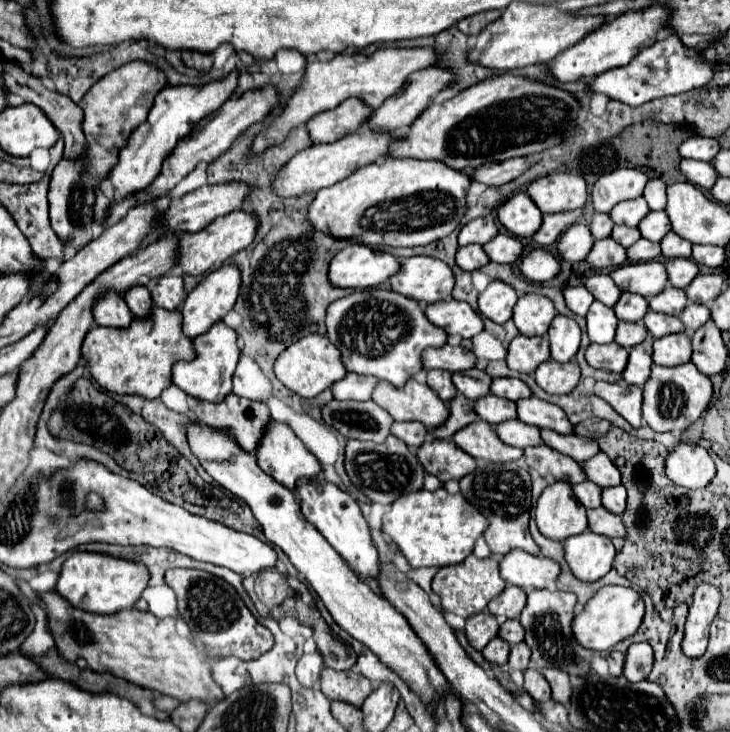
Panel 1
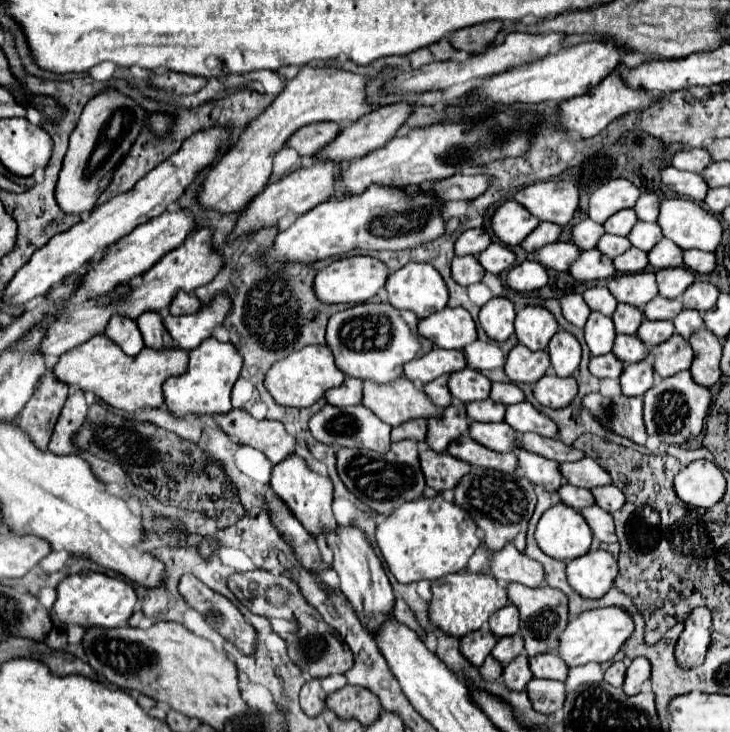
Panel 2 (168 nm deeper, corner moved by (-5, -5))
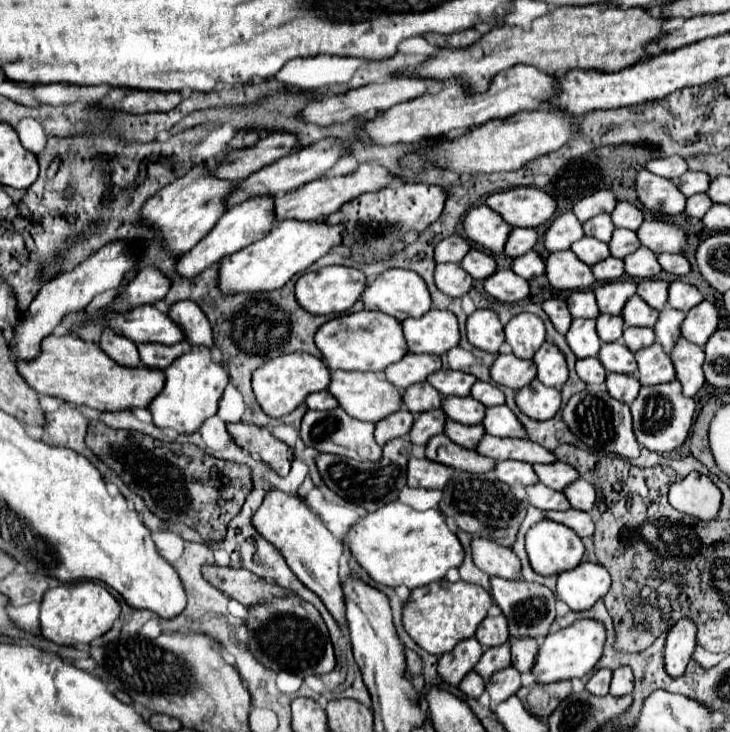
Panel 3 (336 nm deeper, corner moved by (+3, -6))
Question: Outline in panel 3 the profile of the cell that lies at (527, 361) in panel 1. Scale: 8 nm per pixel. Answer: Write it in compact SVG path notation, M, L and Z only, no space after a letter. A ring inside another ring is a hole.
M512 353L498 355L494 365L490 367L490 377L494 379L496 385L504 385L518 391L536 377L536 367L534 361L518 359Z

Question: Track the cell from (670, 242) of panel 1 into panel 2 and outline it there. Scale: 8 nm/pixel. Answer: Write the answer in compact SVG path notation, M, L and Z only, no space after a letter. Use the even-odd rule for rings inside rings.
M662 240L654 246L654 250L648 252L648 260L650 266L660 270L660 268L676 268L682 266L682 250L678 250L678 246L674 246L674 242L670 240Z

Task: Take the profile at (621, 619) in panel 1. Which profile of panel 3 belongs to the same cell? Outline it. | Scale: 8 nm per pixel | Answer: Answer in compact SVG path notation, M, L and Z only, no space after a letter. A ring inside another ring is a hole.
M580 619L572 623L566 629L560 629L556 633L548 633L542 647L538 649L532 675L536 677L536 683L554 683L562 679L574 679L574 677L584 677L602 657L602 647L604 647L606 631L604 625L592 619Z

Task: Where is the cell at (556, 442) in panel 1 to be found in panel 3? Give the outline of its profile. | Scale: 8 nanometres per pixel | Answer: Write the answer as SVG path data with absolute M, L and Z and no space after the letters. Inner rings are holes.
M492 435L482 437L482 443L478 443L476 453L490 457L494 461L500 461L500 459L518 459L526 463L554 463L556 461L556 457L538 443L532 443L528 439L500 439Z

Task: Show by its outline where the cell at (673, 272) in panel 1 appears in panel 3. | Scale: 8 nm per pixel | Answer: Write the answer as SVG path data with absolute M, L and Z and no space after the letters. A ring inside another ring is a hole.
M642 279L638 281L636 293L656 311L662 311L666 307L668 297L668 281L662 279Z

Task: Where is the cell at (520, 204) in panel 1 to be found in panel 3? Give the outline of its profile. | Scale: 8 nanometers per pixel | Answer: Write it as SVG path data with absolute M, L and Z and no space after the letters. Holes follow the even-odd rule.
M478 205L466 213L462 229L464 229L464 237L468 241L472 241L492 253L502 253L504 243L512 231L512 225L504 223L504 219L498 217L498 213L490 211L490 207Z

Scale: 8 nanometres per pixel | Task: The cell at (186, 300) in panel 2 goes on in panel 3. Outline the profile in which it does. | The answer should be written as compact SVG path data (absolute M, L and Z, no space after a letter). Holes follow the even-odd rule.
M178 301L170 307L168 315L184 331L184 341L188 345L200 345L200 347L208 347L208 349L214 347L212 327L196 303Z

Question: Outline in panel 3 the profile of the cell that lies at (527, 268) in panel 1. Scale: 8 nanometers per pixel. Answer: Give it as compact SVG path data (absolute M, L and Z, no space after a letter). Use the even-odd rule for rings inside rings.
M510 269L496 271L484 281L484 291L502 303L514 303L524 299L528 295L528 289L528 281L518 277Z

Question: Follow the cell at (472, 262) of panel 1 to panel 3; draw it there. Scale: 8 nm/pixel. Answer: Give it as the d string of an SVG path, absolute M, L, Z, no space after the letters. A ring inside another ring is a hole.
M456 263L436 265L434 283L444 295L450 297L462 297L472 289L472 277L466 271L462 271L462 267Z

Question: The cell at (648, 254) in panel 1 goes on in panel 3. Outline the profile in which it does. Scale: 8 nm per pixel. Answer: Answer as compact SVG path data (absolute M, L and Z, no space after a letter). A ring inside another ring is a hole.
M608 257L608 259L592 265L592 273L594 273L596 281L616 281L616 279L622 279L624 277L622 259Z

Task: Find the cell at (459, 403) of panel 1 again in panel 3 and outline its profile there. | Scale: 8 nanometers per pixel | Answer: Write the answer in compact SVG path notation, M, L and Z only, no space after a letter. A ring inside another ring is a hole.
M430 409L430 411L420 413L414 419L414 427L408 433L410 441L414 445L422 445L424 447L430 437L434 437L434 435L444 431L444 421L446 421L446 415L440 409Z

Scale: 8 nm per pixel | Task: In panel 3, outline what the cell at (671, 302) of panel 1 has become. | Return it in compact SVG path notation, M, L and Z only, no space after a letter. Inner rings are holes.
M632 295L622 309L622 319L626 325L652 327L658 321L658 311L648 307L648 303L644 303L638 295Z

